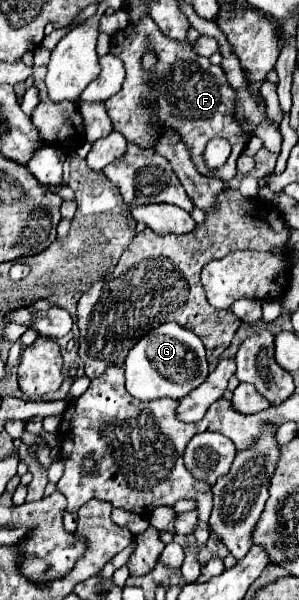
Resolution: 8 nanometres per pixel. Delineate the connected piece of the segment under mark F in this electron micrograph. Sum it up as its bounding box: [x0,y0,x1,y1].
[104,16,250,182]

